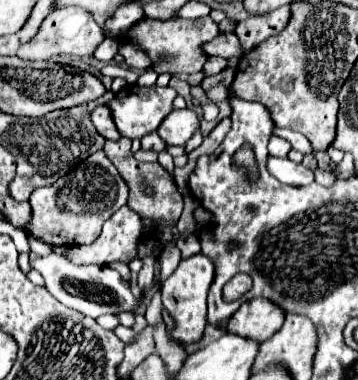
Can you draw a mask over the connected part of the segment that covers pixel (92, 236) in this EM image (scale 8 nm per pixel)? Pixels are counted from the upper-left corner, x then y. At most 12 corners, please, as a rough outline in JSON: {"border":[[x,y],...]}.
{"border":[[100,150],[30,196],[22,230],[90,244],[128,186]]}

